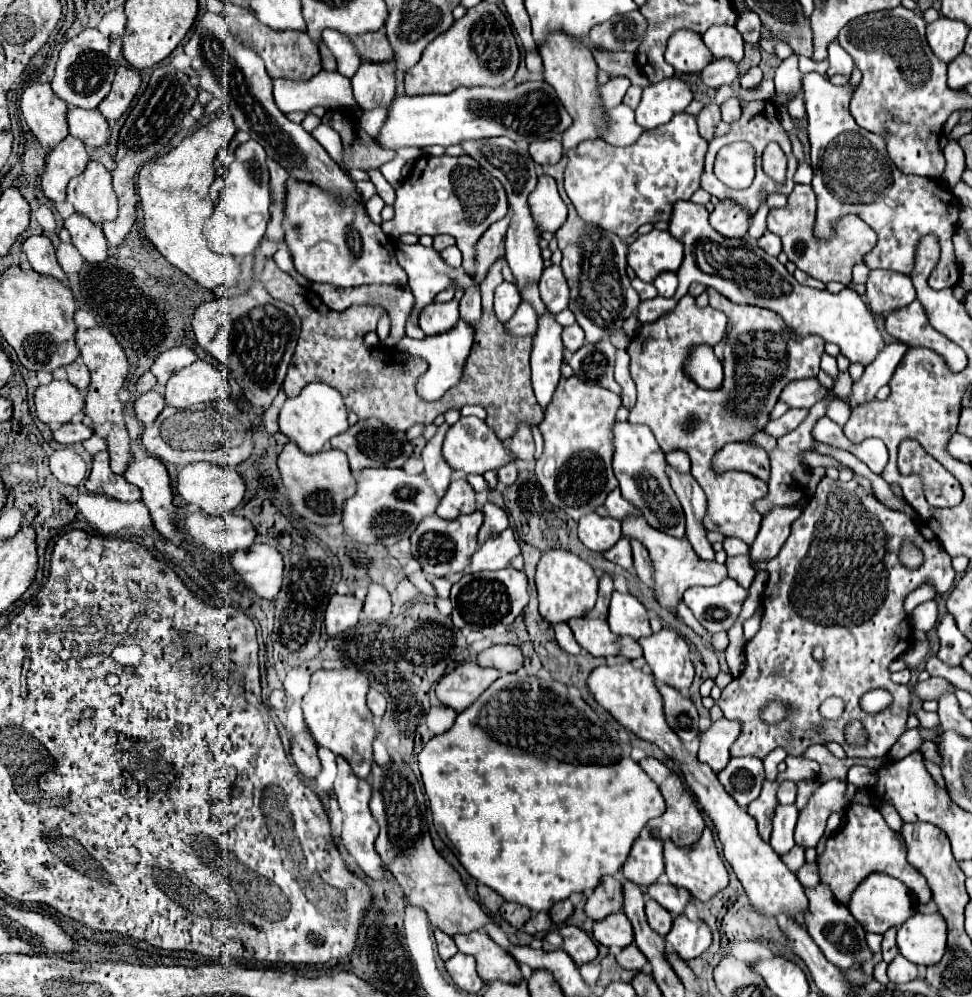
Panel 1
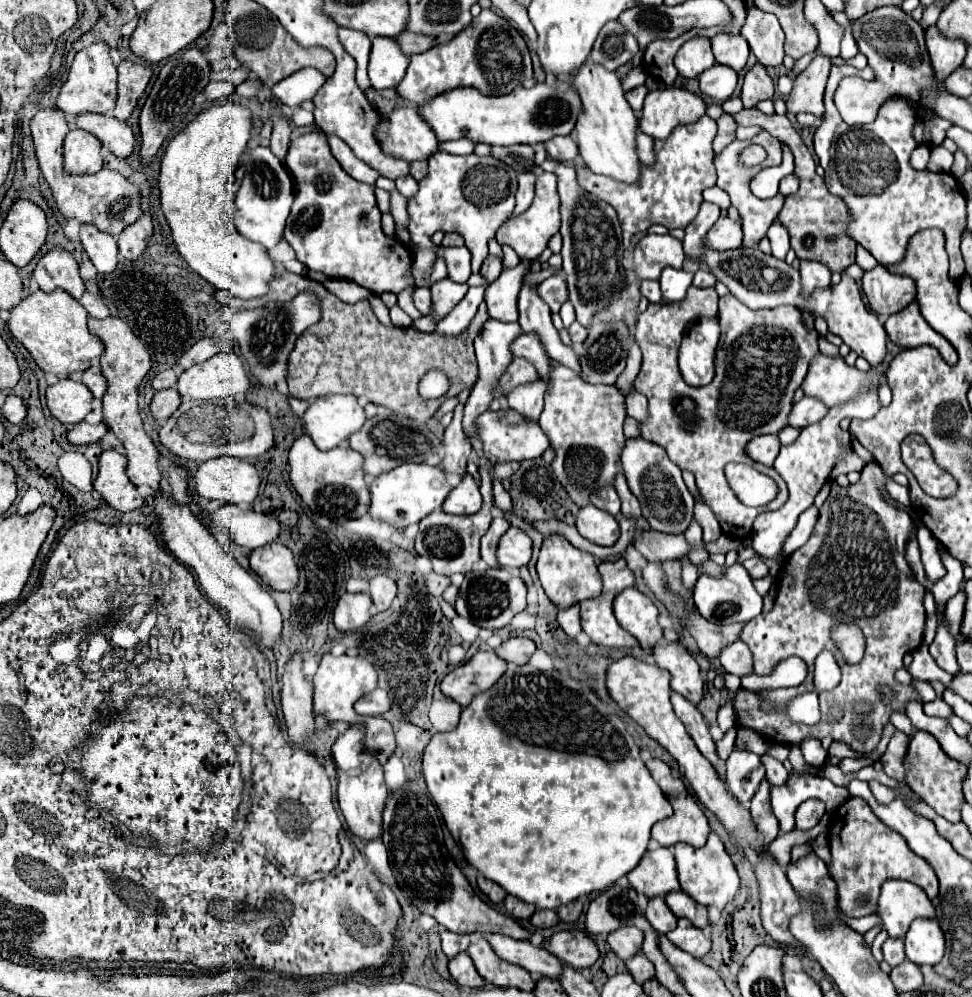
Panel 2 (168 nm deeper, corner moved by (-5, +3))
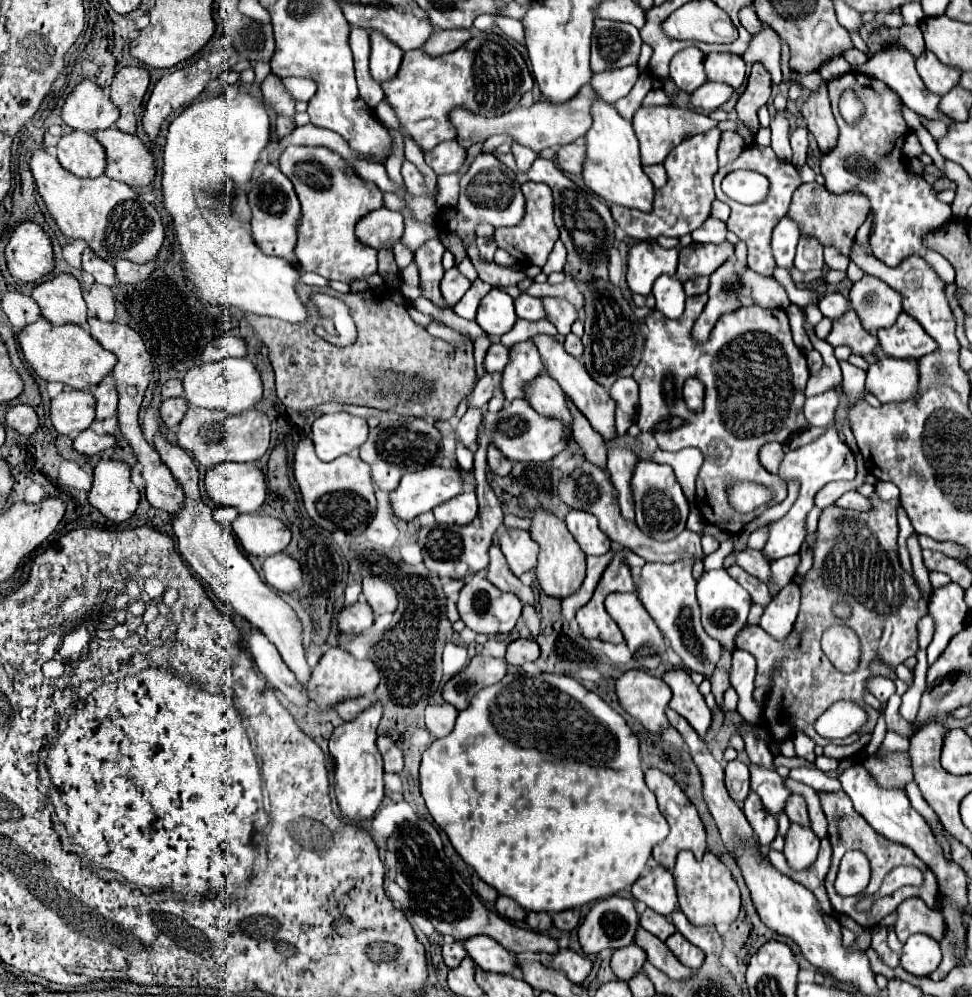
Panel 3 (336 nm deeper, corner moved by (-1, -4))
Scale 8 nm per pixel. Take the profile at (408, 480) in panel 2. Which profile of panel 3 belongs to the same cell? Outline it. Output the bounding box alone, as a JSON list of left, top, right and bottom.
[391,467,463,521]

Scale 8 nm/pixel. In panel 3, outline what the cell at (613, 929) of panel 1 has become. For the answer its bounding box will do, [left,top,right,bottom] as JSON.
[611,943,647,981]

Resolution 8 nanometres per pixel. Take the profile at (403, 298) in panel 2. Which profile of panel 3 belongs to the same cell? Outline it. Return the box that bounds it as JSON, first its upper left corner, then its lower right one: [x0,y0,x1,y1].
[400,261,419,285]

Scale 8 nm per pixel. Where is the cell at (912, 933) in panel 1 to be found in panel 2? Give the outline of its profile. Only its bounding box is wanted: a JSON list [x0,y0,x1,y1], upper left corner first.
[905,918,945,966]

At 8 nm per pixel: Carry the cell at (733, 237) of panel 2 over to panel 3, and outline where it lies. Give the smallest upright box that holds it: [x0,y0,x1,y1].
[675,241,733,283]

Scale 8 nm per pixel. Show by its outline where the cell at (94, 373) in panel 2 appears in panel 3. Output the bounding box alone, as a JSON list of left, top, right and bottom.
[93,377,117,421]

